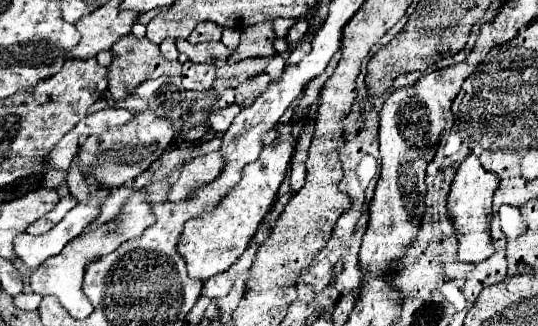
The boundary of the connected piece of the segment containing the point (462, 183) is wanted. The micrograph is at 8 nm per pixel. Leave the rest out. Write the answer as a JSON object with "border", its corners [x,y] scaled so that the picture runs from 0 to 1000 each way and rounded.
{"border":[[[870,475],[844,555],[833,598],[833,660],[840,666],[851,709],[851,794],[862,807],[892,807],[918,776],[911,739],[911,678],[914,678],[914,604],[929,567],[929,543],[914,525],[903,525],[885,475]]]}

